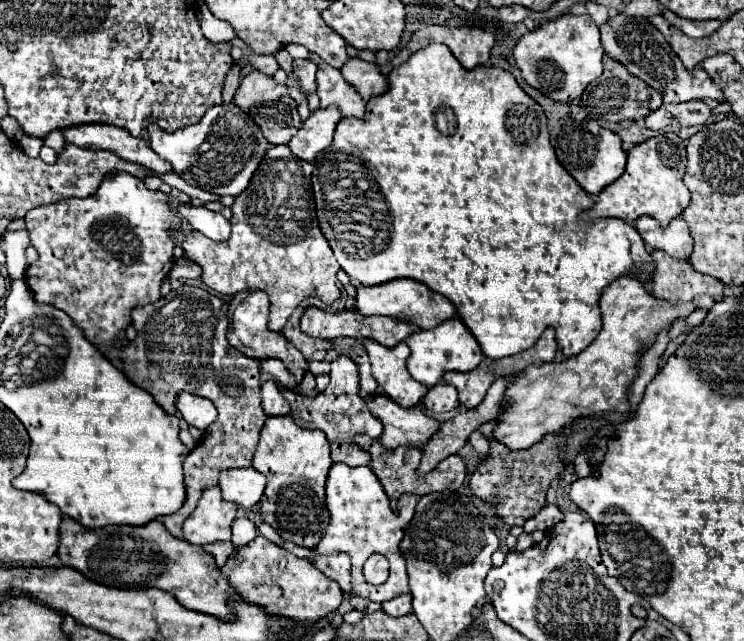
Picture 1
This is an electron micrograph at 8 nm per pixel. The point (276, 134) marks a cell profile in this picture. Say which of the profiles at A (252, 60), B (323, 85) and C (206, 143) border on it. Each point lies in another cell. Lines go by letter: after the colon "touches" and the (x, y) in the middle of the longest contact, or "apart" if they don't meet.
A: touches (262, 73)
B: apart
C: touches (255, 123)

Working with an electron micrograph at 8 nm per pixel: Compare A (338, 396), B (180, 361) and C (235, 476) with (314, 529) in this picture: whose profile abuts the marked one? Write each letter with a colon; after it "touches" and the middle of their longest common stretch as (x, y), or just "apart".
A: touches (314, 428)
B: touches (257, 440)
C: touches (265, 483)

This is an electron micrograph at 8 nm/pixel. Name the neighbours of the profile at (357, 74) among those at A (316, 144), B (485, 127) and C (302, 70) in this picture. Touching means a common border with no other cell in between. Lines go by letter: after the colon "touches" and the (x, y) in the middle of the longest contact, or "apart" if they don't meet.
A: apart
B: touches (381, 92)
C: apart

